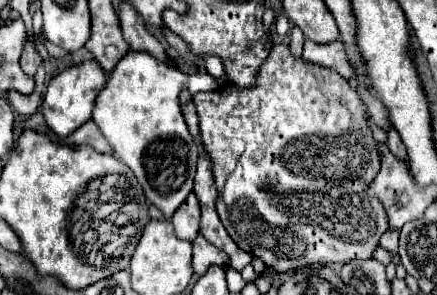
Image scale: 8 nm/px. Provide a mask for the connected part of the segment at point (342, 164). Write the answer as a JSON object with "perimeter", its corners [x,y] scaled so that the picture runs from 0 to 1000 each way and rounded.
{"perimeter":[[[627,153],[613,200],[600,214],[577,295],[558,302],[558,295],[535,295],[535,281],[513,281],[494,308],[449,315],[439,336],[453,369],[453,397],[458,397],[462,485],[467,485],[471,519],[485,539],[485,586],[490,586],[490,614],[494,614],[494,634],[503,654],[503,668],[494,681],[494,715],[499,715],[522,797],[535,810],[535,824],[545,824],[549,844],[600,878],[609,892],[609,905],[627,912],[632,925],[659,925],[659,919],[677,919],[686,905],[714,905],[723,892],[783,898],[805,878],[847,878],[851,871],[851,851],[860,844],[865,810],[888,776],[888,749],[883,749],[874,688],[865,675],[842,675],[842,661],[838,661],[842,620],[856,607],[856,593],[870,573],[865,512],[860,512],[860,478],[851,471],[847,431],[838,424],[833,356],[819,336],[815,308],[801,302],[796,275],[778,247],[769,247],[764,234],[700,214],[691,200],[673,200],[659,153]]]}

